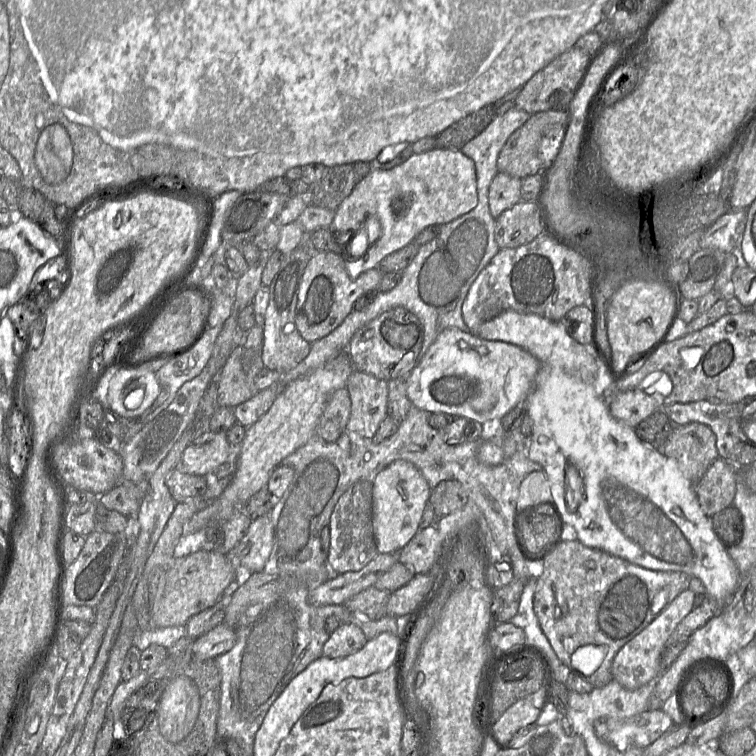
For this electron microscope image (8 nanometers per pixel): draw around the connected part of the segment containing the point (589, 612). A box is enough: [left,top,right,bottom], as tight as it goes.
[533,535,691,688]

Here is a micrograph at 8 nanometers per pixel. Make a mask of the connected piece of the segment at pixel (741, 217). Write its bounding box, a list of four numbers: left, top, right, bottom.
[700,210,746,253]

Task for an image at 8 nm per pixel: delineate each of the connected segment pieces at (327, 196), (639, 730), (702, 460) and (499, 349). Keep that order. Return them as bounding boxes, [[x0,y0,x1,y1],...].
[[310,161,370,210],[594,709,674,751],[662,422,719,483],[405,327,540,422]]

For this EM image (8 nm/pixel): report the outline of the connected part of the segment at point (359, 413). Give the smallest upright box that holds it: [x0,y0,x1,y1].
[346,370,388,438]

